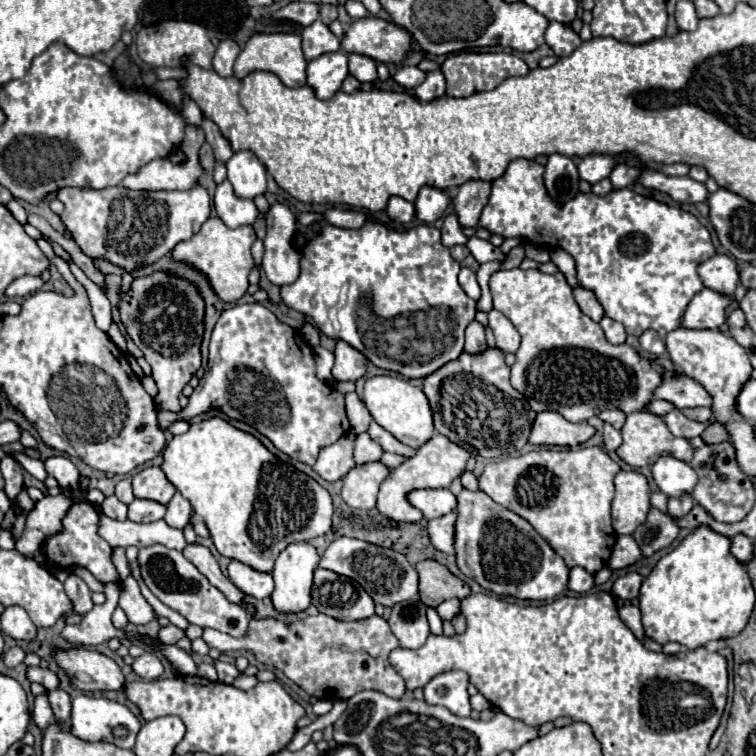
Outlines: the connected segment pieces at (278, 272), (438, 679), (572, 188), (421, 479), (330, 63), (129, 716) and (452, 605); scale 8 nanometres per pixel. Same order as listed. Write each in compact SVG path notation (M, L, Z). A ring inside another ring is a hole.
M270 206L266 216L266 238L264 238L264 260L262 268L268 280L276 286L296 282L300 276L300 250L294 246L296 218L282 206Z
M450 670L434 676L424 686L424 700L434 706L444 706L456 716L470 716L470 678L462 670Z
M564 154L548 156L544 184L546 184L548 194L558 204L564 204L578 194L578 182L580 182L580 176L578 176L578 168L572 162L572 158Z
M434 434L424 446L416 450L416 456L404 460L396 470L392 470L390 478L386 478L378 492L376 508L392 522L418 522L422 512L408 504L408 492L422 490L422 488L448 488L454 478L458 478L470 460L470 452L460 448L458 444L450 442L442 434Z
M330 52L308 62L308 86L320 100L332 98L348 76L348 60L342 52Z
M76 696L72 700L72 728L70 732L86 742L108 742L116 744L118 748L134 748L136 734L140 730L138 718L122 704L106 700L106 698L94 698L94 696Z
M452 598L452 600L444 600L436 610L438 610L438 614L440 614L442 620L452 620L460 612L458 606L460 606L460 602L456 598Z

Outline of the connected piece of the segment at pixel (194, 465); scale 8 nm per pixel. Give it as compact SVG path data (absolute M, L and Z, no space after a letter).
M218 416L200 424L190 424L188 432L174 436L164 448L164 462L160 468L174 488L190 500L196 514L202 516L216 550L254 570L270 572L276 556L288 544L324 536L332 528L332 498L314 478L296 470L292 464L282 462L258 438L234 428Z

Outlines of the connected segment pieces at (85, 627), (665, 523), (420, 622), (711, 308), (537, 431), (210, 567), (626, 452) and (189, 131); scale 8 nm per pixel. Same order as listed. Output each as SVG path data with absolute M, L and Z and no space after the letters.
M110 584L110 588L106 588L104 594L106 594L106 602L94 606L88 614L84 614L80 624L64 626L62 636L68 642L72 642L76 646L96 646L96 644L108 642L112 638L126 640L128 632L126 630L118 630L112 624L112 612L118 606L120 588L116 584Z
M650 508L646 522L636 528L634 538L636 538L642 554L652 556L654 552L670 546L676 540L678 532L680 532L680 528L676 526L674 518L670 518L668 514L660 512L656 508Z
M398 602L392 608L388 624L394 636L400 640L402 648L420 648L430 630L426 620L426 606L422 602Z
M704 288L688 304L682 318L682 326L716 330L724 324L724 314L728 304L730 304L728 296L720 296L720 292L712 292L710 288Z
M538 412L530 434L530 444L556 444L576 448L590 440L594 432L596 430L588 422L572 424L558 412Z
M188 544L188 546L184 548L184 556L210 580L210 584L214 584L216 588L220 588L220 592L224 592L224 596L226 596L228 600L232 600L234 604L240 604L240 608L244 608L244 612L248 612L250 618L256 614L256 608L254 608L250 602L246 602L246 594L240 592L240 588L236 588L236 586L222 574L222 570L218 568L216 558L210 554L208 548L204 548L204 546L200 546L200 544L196 544L196 546L194 546L194 544Z
M640 410L640 412L632 412L626 416L626 424L622 426L622 446L616 450L616 454L632 468L642 468L642 466L652 466L660 456L670 454L678 460L690 462L692 460L692 452L694 448L690 446L690 442L686 438L678 438L674 436L668 426L664 424L662 416L656 416L648 410Z
M186 126L186 138L182 142L182 152L186 154L184 162L172 164L168 158L152 160L134 174L128 174L122 180L122 186L130 190L188 190L198 184L204 174L198 150L204 142L204 132L192 126Z

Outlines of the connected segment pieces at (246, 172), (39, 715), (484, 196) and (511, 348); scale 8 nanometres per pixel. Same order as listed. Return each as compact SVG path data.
M234 152L226 168L228 180L238 198L256 198L266 194L266 168L252 152Z
M46 694L36 696L36 700L34 700L34 714L32 714L32 720L36 722L36 726L38 726L40 730L48 728L48 724L56 724L56 720L54 720L54 716L52 716L52 710L50 710L50 704L48 704Z
M470 180L458 188L458 194L454 198L454 210L462 226L474 228L478 226L478 218L488 204L490 196L490 182L482 180Z
M490 310L488 312L488 326L492 328L494 332L494 338L496 338L496 346L502 350L502 352L516 352L518 346L520 346L520 334L518 330L512 326L512 322L498 310Z

